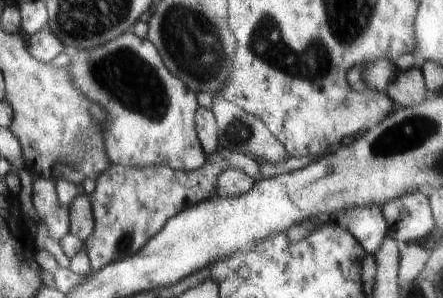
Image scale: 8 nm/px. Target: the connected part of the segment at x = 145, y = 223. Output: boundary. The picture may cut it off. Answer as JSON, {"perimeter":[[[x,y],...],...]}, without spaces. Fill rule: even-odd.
{"perimeter":[[[218,152],[207,155],[205,166],[189,171],[174,170],[167,166],[132,169],[110,165],[96,181],[96,189],[87,195],[95,219],[95,232],[84,242],[92,270],[139,254],[180,211],[213,197],[220,171],[228,167]]]}

